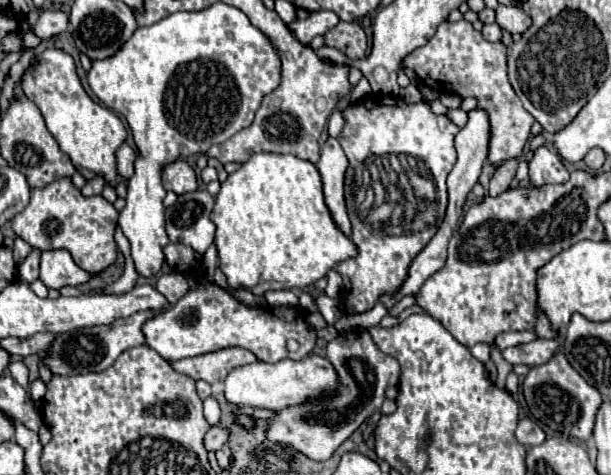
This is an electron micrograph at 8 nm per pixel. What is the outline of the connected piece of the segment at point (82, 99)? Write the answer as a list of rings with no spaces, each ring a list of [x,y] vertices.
[[[50,47],[42,55],[36,55],[34,63],[24,71],[20,85],[24,95],[42,111],[46,127],[58,141],[60,149],[72,159],[74,167],[88,181],[96,175],[104,175],[110,185],[124,181],[116,175],[116,149],[124,143],[126,129],[114,111],[94,103],[84,91],[70,53]]]

